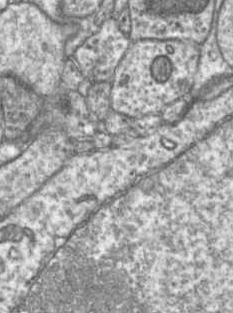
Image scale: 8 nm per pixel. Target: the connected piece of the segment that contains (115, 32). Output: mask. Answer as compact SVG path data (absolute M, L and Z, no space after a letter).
M110 17L69 58L75 61L86 80L110 82L131 43L128 35L119 29L116 19Z

